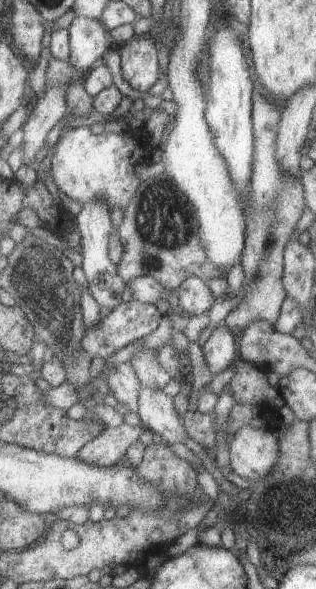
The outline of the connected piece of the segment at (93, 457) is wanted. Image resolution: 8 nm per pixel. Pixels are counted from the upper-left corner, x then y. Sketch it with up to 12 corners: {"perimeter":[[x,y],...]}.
{"perimeter":[[142,425],[106,427],[79,452],[80,460],[119,464]]}

